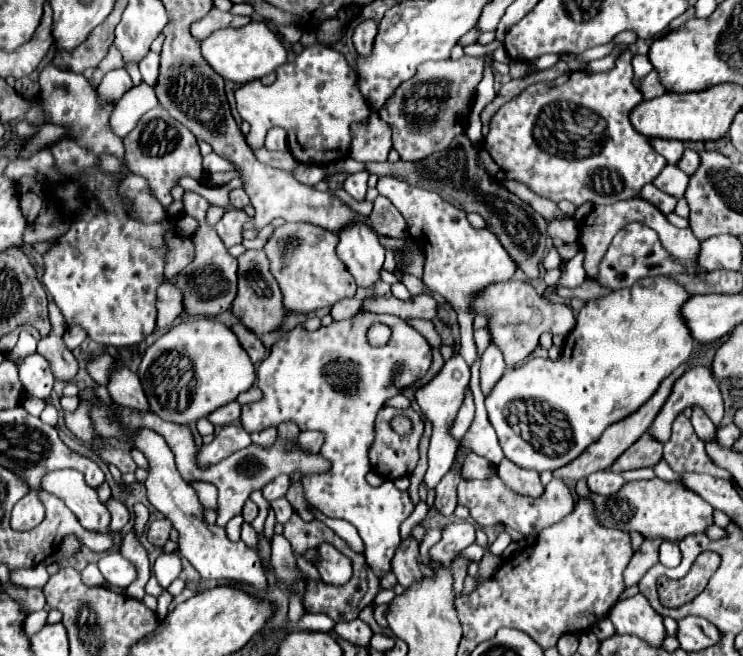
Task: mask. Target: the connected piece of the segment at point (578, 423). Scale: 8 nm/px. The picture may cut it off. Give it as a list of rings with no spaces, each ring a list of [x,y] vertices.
[[[662,275],[640,279],[634,287],[588,301],[580,309],[576,327],[568,333],[562,355],[556,361],[532,357],[522,365],[508,369],[490,395],[486,395],[488,417],[498,433],[504,455],[514,463],[520,463],[520,467],[554,471],[574,461],[604,433],[606,427],[636,413],[656,393],[658,385],[692,353],[694,339],[680,319],[680,305],[686,299],[688,293]]]

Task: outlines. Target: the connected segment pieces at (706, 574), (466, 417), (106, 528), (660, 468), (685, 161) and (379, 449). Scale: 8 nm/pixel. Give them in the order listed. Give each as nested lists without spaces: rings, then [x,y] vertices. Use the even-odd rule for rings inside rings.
[[[702,551],[686,577],[674,581],[674,583],[658,583],[658,595],[660,603],[664,607],[680,607],[684,603],[690,603],[706,585],[716,567],[720,565],[720,555],[714,551]]]
[[[468,393],[466,399],[464,399],[464,403],[462,403],[462,407],[460,407],[460,411],[458,411],[458,415],[456,415],[454,423],[452,424],[452,435],[454,435],[456,439],[462,439],[462,435],[464,435],[466,429],[470,427],[472,419],[474,419],[474,411],[476,411],[474,399],[472,399],[472,393]]]
[[[62,469],[46,475],[42,489],[64,499],[64,503],[72,509],[82,527],[112,537],[116,547],[122,545],[122,533],[110,529],[108,507],[98,501],[98,493],[84,483],[84,477],[78,471]]]
[[[660,461],[660,463],[654,467],[654,471],[656,471],[656,475],[658,475],[660,479],[664,479],[664,481],[678,481],[678,483],[682,481],[680,475],[674,473],[674,471],[664,463],[664,461]]]
[[[686,149],[686,151],[684,151],[684,155],[682,155],[682,159],[680,159],[680,163],[678,163],[678,167],[680,167],[684,173],[694,175],[694,173],[696,173],[696,169],[700,167],[700,155],[698,155],[696,151]]]
[[[382,407],[380,413],[378,413],[378,419],[376,419],[376,441],[372,445],[372,451],[370,451],[370,465],[376,473],[380,473],[384,479],[398,479],[398,477],[406,477],[414,471],[416,463],[418,463],[418,443],[420,443],[420,437],[424,433],[424,421],[422,417],[410,407],[410,409],[394,409],[394,407]],[[396,415],[404,415],[412,421],[412,431],[408,435],[398,435],[390,421],[396,417]]]

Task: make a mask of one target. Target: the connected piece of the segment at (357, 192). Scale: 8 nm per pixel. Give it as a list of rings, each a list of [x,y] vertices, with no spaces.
[[[360,171],[360,173],[352,173],[346,177],[344,181],[344,189],[358,201],[364,201],[366,195],[366,181],[368,181],[368,173]]]

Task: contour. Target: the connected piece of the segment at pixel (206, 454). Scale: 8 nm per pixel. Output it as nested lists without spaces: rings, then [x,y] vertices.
[[[232,423],[232,425],[226,425],[222,429],[216,431],[214,435],[214,441],[210,445],[204,445],[198,453],[198,465],[200,467],[210,467],[226,457],[230,457],[232,453],[248,447],[252,441],[250,441],[250,435],[238,425],[238,423]]]

